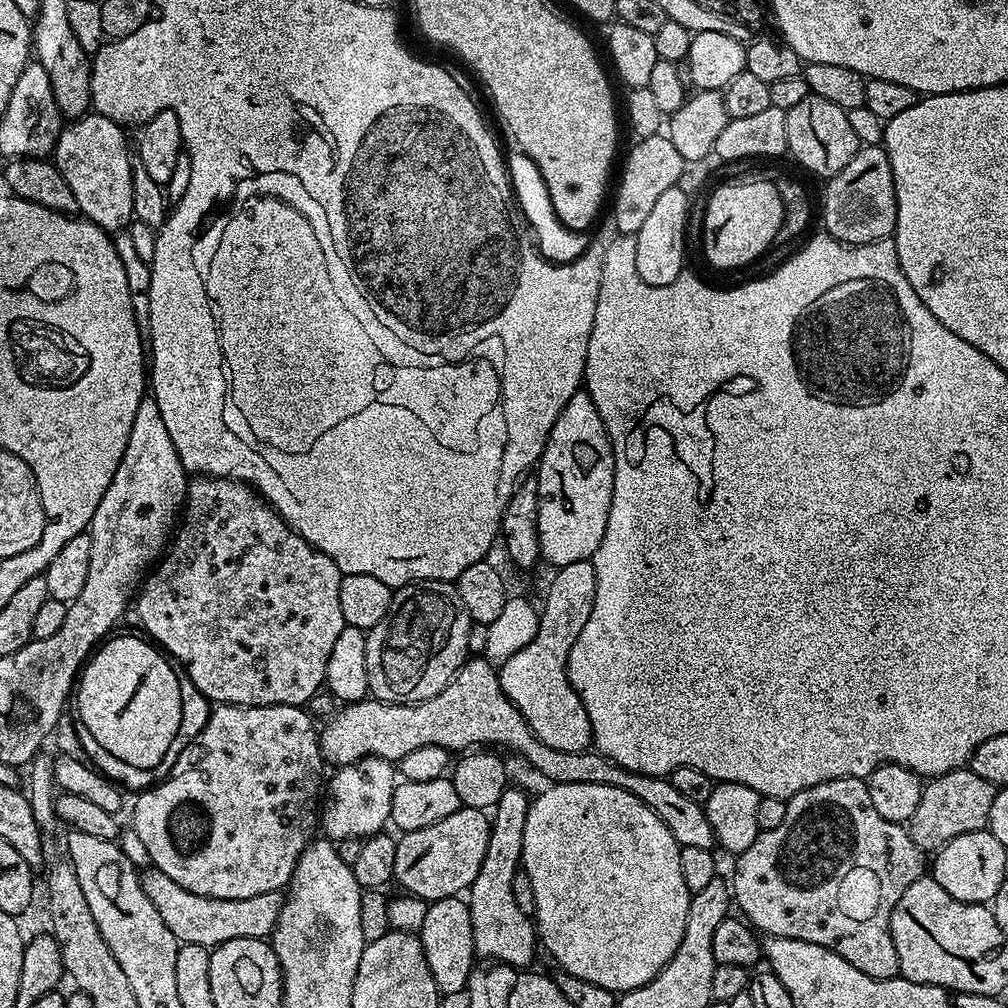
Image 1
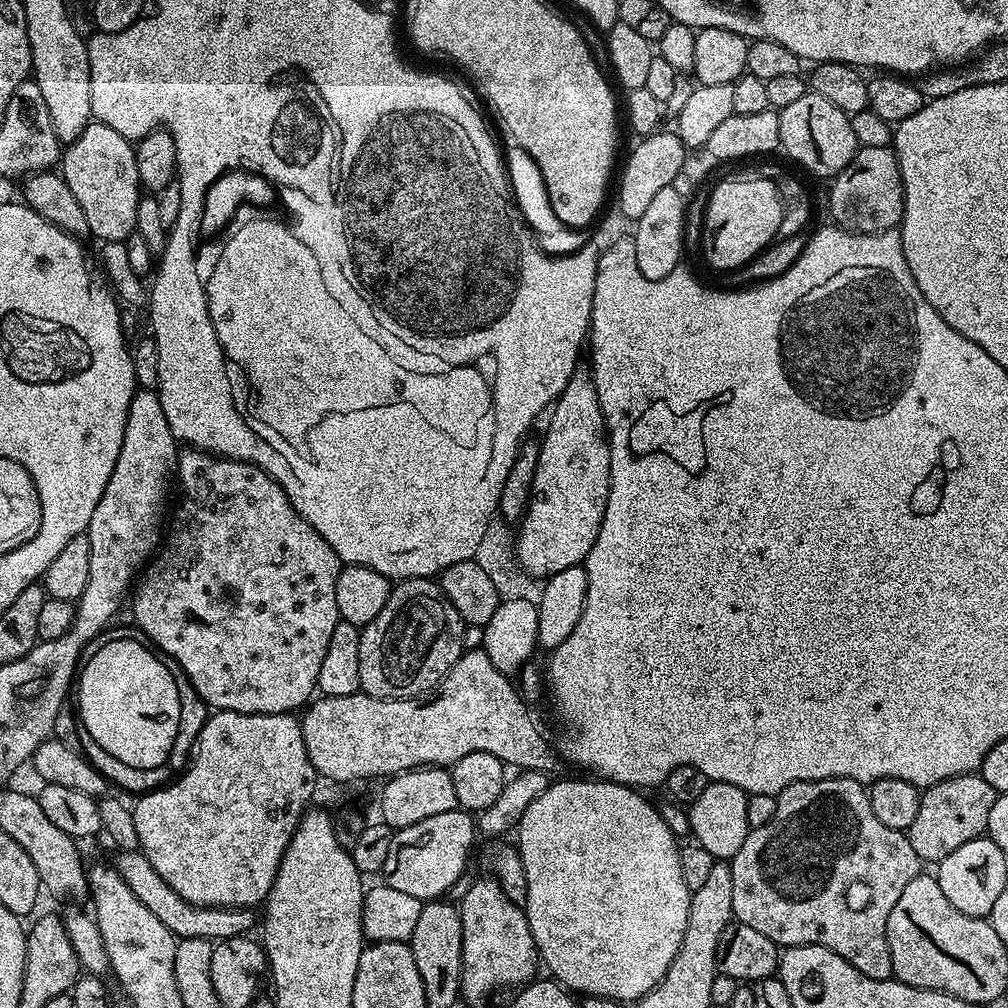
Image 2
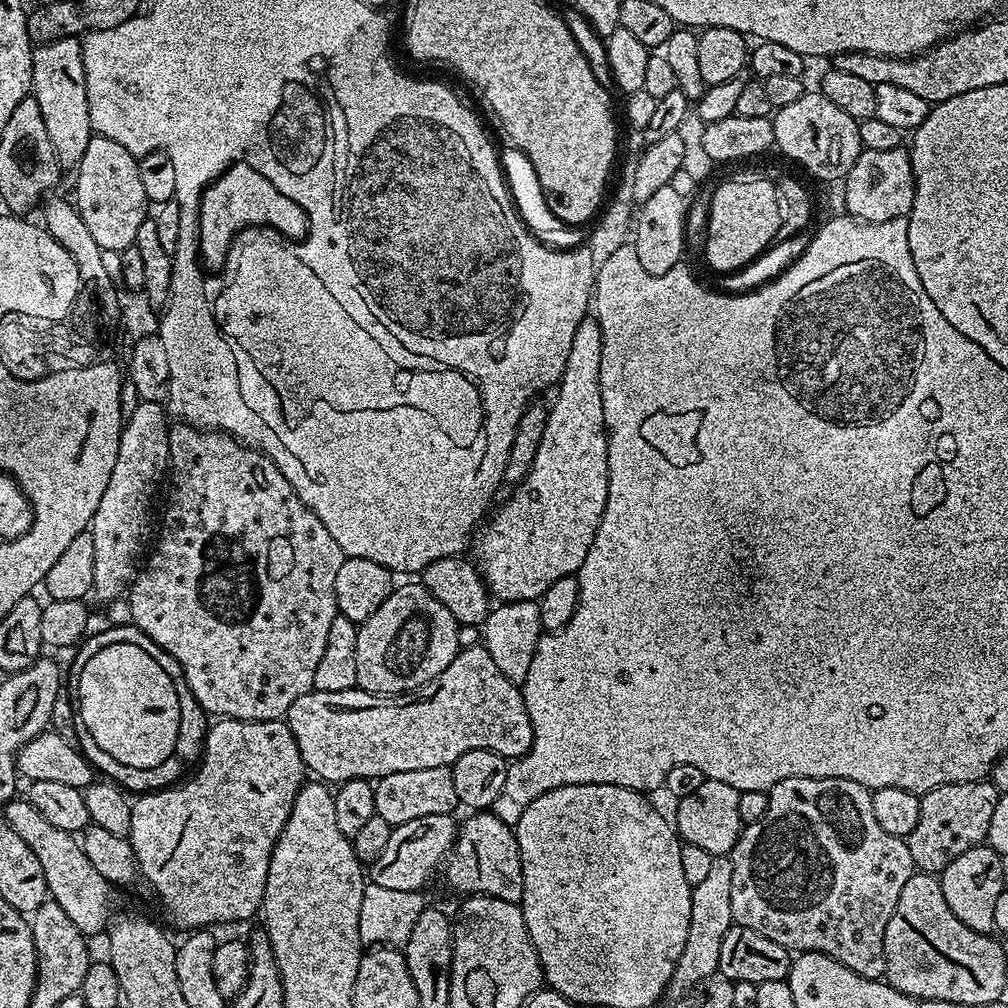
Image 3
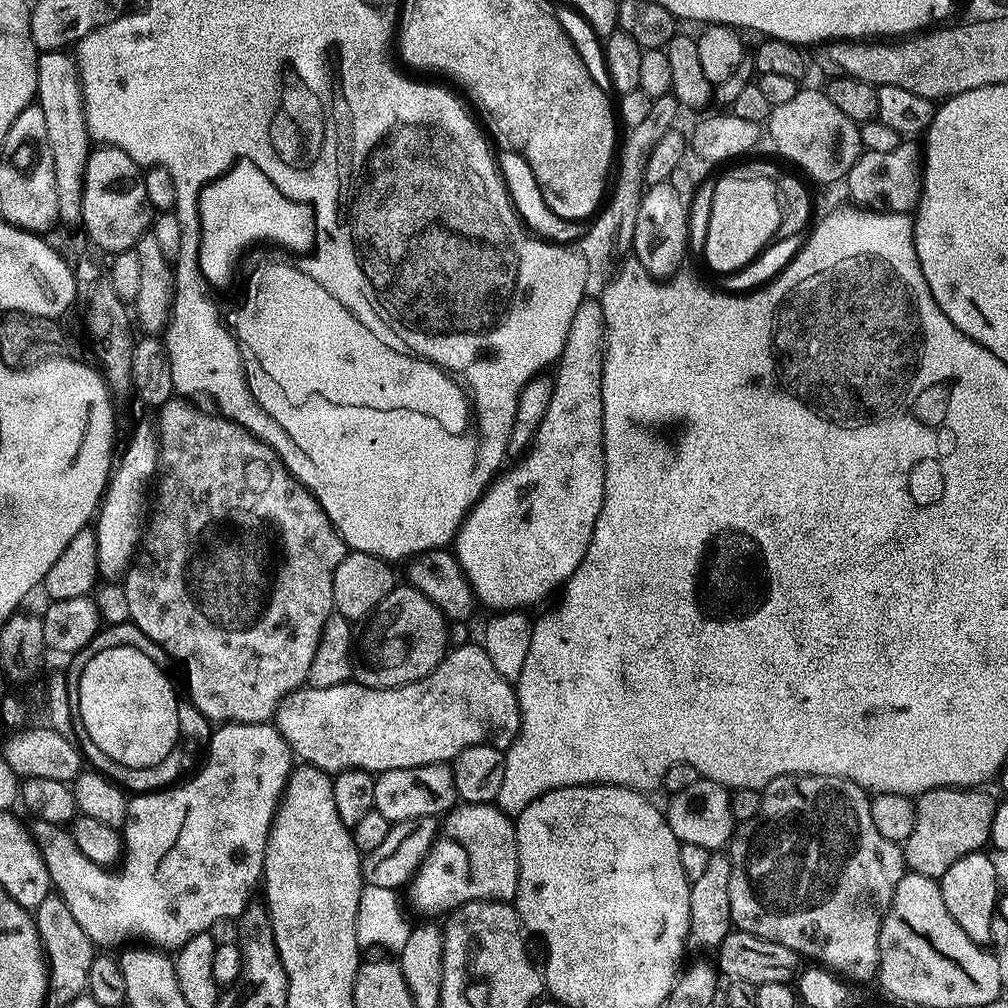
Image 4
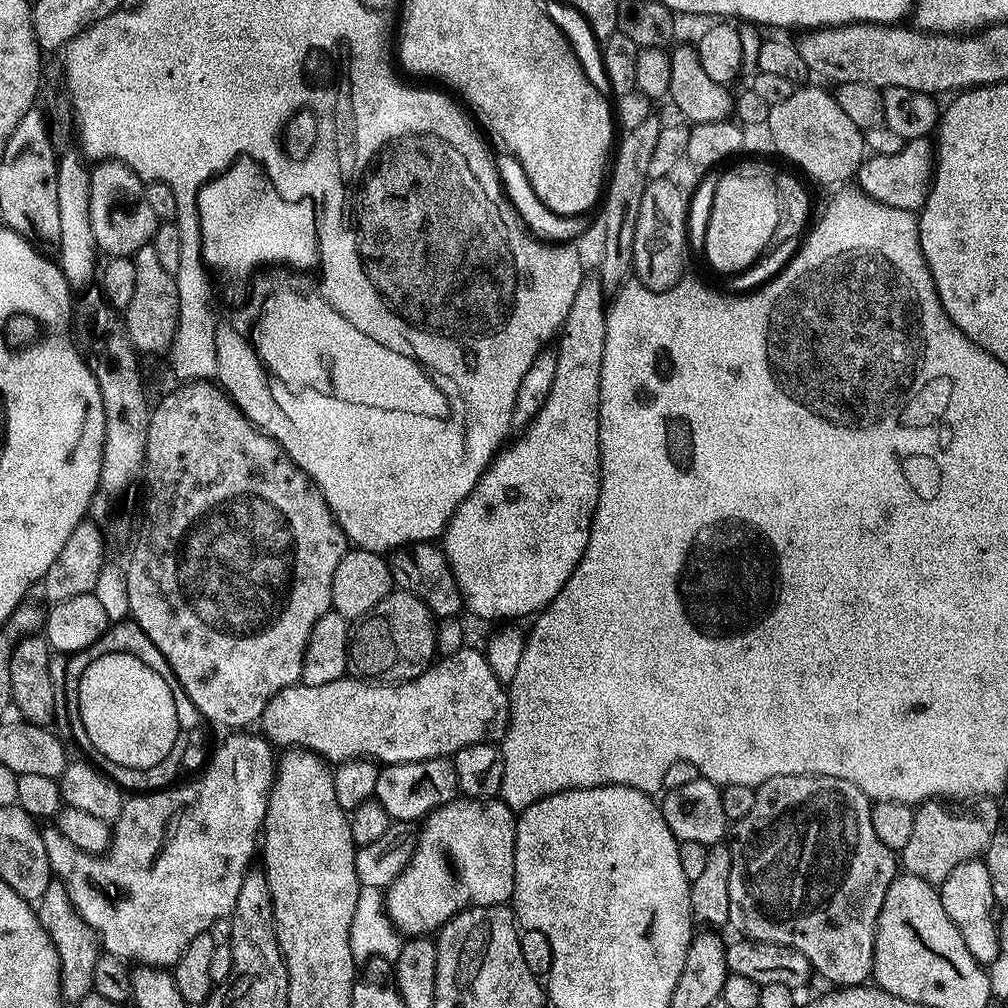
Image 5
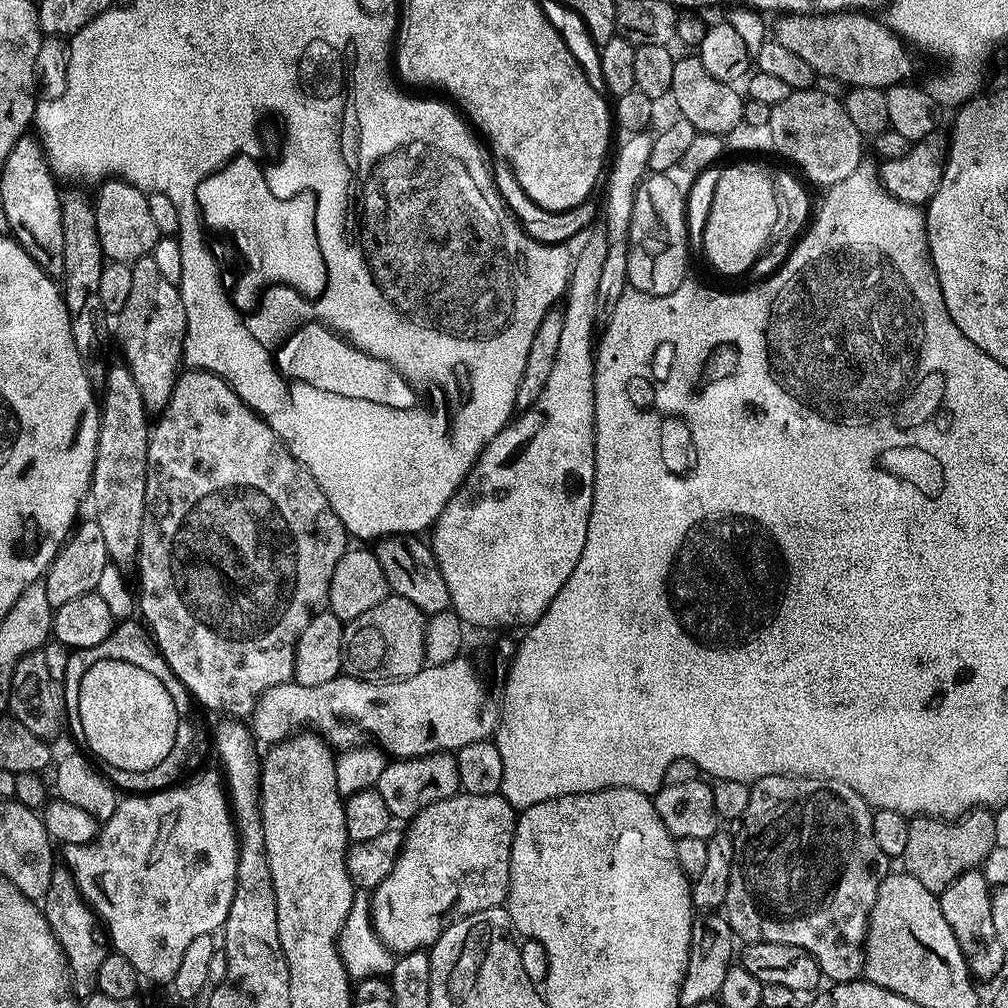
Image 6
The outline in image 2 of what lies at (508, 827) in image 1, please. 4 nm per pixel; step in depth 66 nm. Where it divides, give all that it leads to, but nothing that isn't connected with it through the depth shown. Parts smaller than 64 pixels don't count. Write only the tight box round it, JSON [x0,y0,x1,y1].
[458,878,538,1004]

